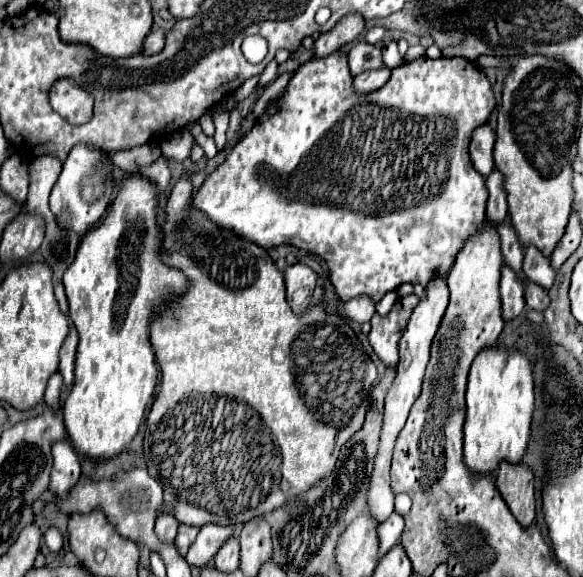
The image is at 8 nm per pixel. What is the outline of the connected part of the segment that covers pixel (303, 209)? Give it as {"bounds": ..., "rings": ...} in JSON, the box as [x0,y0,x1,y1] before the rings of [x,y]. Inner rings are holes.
{"bounds":[192,53,496,301],"rings":[[[332,53],[324,59],[312,59],[306,61],[302,67],[296,69],[294,77],[290,79],[286,93],[270,103],[270,107],[264,111],[264,115],[254,123],[254,127],[236,143],[232,153],[226,157],[226,161],[204,181],[200,191],[192,199],[192,207],[202,211],[214,225],[236,231],[244,239],[254,241],[256,245],[264,249],[272,249],[278,245],[292,245],[296,249],[304,249],[308,253],[314,253],[322,257],[328,263],[332,285],[336,287],[336,293],[342,297],[342,301],[348,301],[358,295],[368,295],[374,301],[380,301],[388,291],[398,289],[402,283],[420,283],[424,285],[434,273],[446,275],[448,267],[452,267],[456,253],[462,249],[468,235],[472,235],[486,217],[486,199],[488,191],[484,185],[484,177],[472,167],[468,159],[468,143],[474,127],[484,125],[488,115],[492,113],[496,105],[490,81],[472,61],[464,61],[460,57],[452,59],[428,59],[420,57],[416,61],[404,63],[398,69],[392,71],[388,83],[368,95],[356,95],[352,91],[352,75],[348,71],[346,53]],[[304,161],[304,187],[278,187],[274,185],[276,179],[288,177],[298,169],[298,165]]]}

